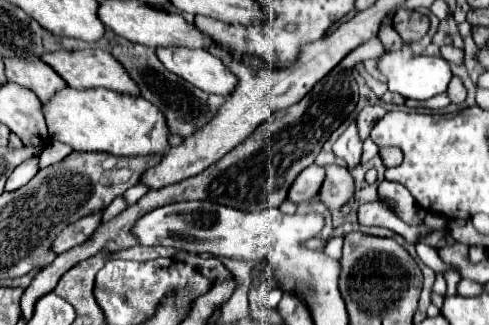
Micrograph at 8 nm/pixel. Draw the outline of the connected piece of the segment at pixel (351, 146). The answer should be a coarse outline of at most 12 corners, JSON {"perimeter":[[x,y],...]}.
{"perimeter":[[351,124],[333,146],[335,156],[355,170],[361,162],[361,140]]}

